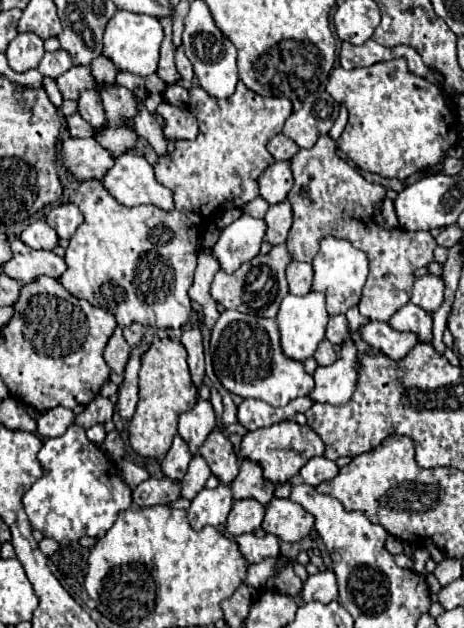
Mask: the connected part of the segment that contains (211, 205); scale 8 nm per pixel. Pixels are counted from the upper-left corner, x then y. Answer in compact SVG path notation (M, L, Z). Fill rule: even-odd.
M241 80L233 96L219 100L207 94L201 86L189 90L189 110L199 122L199 134L195 140L177 142L173 154L165 154L155 164L155 176L163 186L173 192L175 210L163 212L157 206L123 206L119 204L101 180L85 180L75 194L75 204L85 216L85 222L71 236L65 250L67 270L59 282L69 290L71 296L87 300L91 306L105 308L115 316L121 328L139 322L151 328L181 328L189 322L191 300L187 290L191 288L191 274L197 266L197 238L207 226L229 208L243 208L247 202L259 196L257 178L273 164L273 156L267 152L267 142L283 130L285 118L291 116L293 104L289 98L263 98L251 92Z

